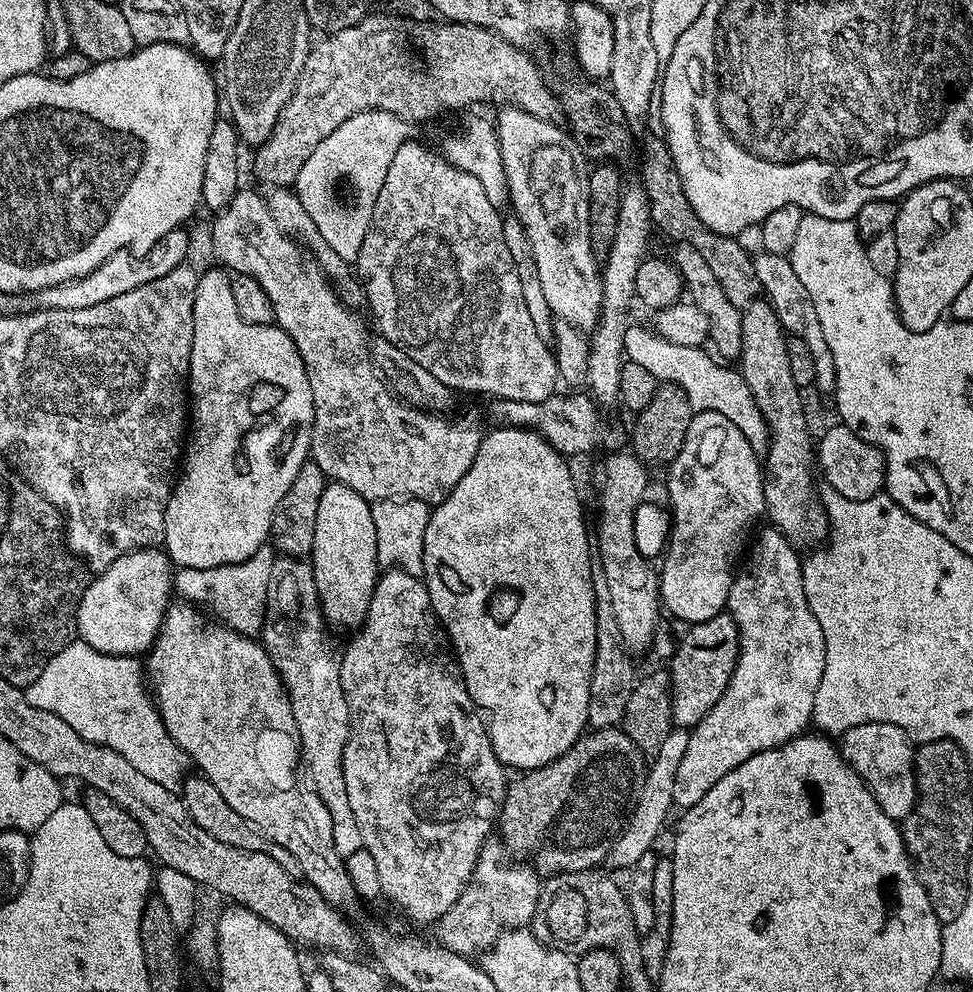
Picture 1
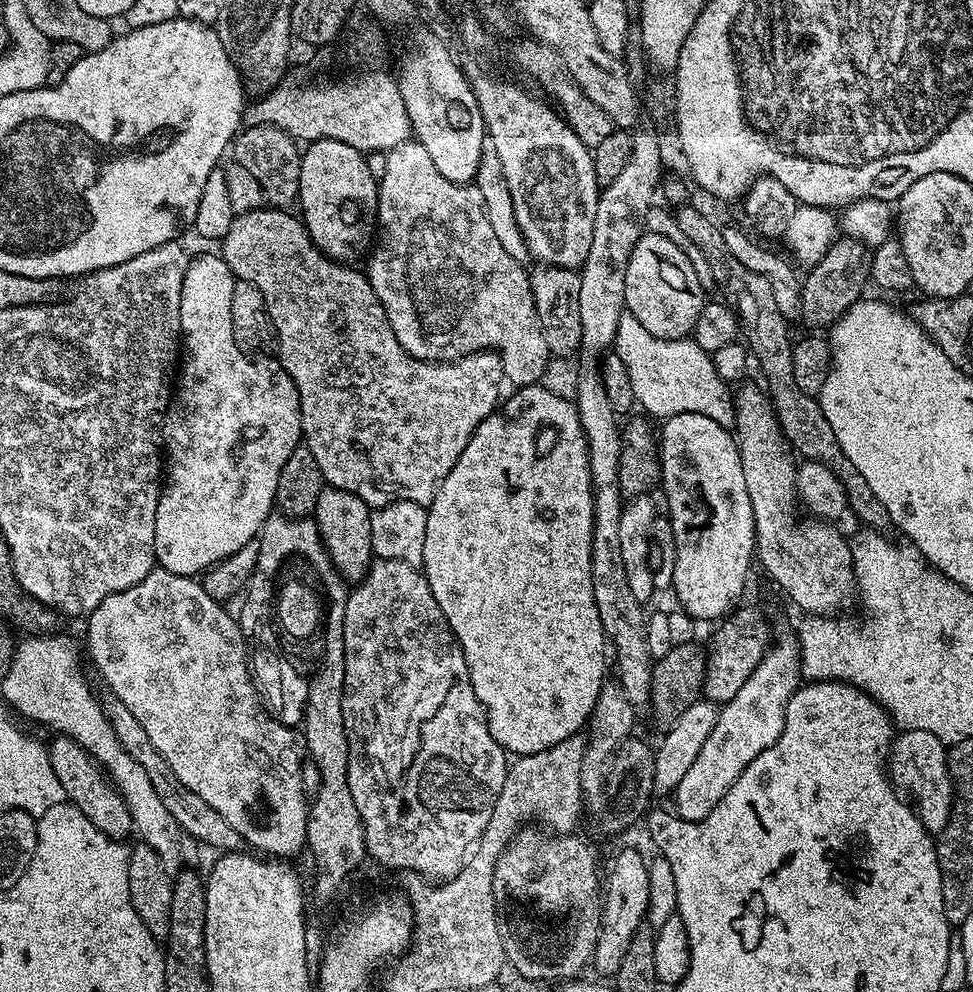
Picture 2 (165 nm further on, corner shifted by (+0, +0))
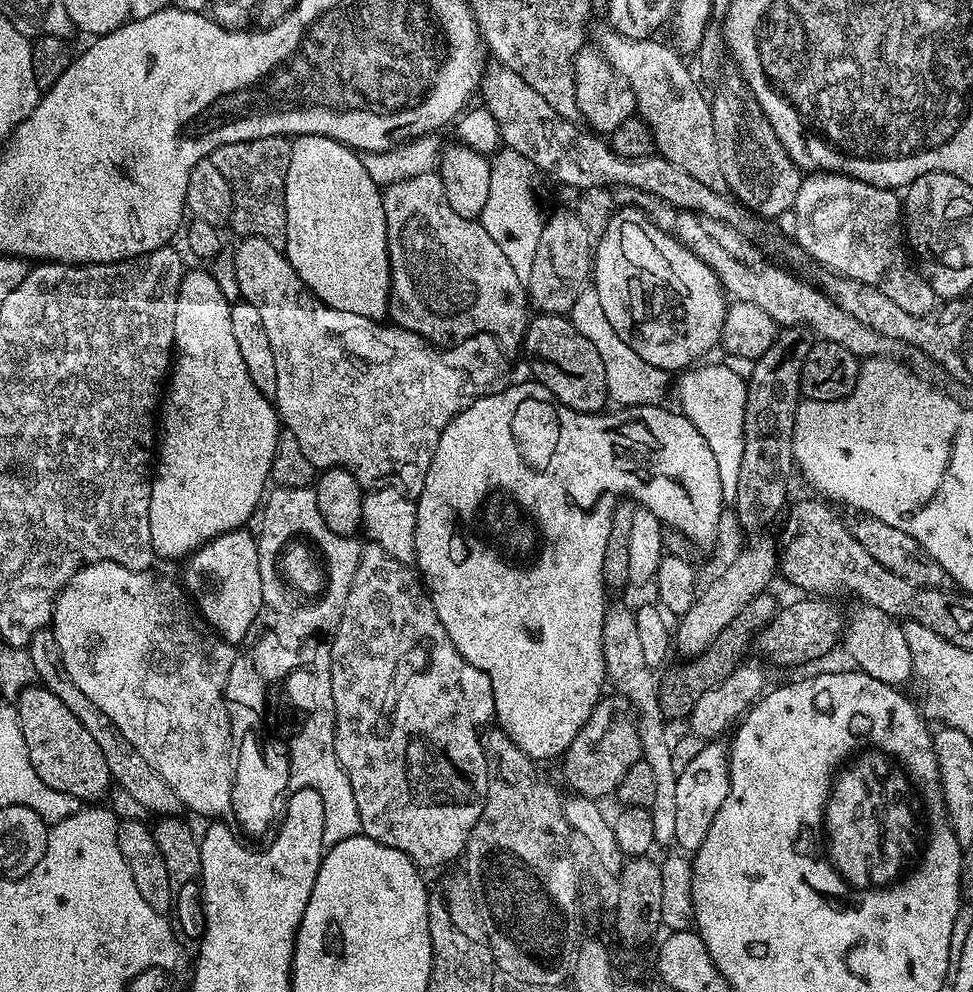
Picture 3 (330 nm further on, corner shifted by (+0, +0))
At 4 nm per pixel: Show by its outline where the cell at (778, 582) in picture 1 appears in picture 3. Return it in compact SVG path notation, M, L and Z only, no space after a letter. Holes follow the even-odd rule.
M708 742L688 760L688 765L679 769L674 786L676 795L676 816L674 817L675 847L684 854L695 854L706 842L706 834L710 834L710 826L722 806L726 802L726 794L730 790L730 774L728 761L730 752L720 742Z

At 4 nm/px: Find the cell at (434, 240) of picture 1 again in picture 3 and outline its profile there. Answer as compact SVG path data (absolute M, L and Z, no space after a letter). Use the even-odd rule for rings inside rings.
M435 171L387 185L382 192L388 261L392 271L392 293L388 316L397 328L405 328L437 346L448 346L471 336L492 336L505 353L519 353L530 319L530 301L525 281L514 274L514 266L486 234L479 219L464 218L446 200L443 182Z

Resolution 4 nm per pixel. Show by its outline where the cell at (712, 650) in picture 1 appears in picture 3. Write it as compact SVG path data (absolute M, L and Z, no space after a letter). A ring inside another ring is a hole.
M800 598L789 608L781 607L776 617L761 632L757 632L754 637L755 651L760 651L759 655L765 661L773 660L776 664L781 664L784 668L796 668L799 664L808 664L811 660L820 660L823 656L831 654L841 643L846 627L845 613L840 613L835 608L833 601L828 598Z

